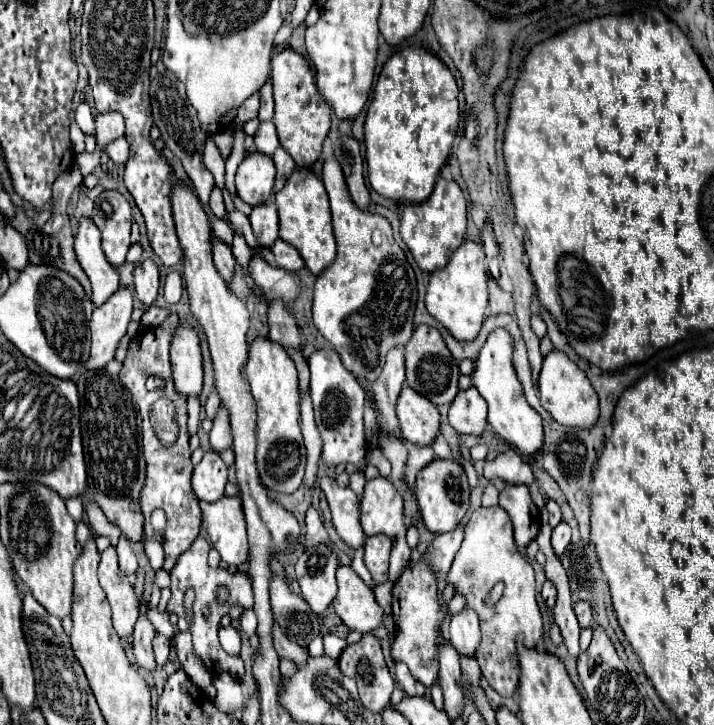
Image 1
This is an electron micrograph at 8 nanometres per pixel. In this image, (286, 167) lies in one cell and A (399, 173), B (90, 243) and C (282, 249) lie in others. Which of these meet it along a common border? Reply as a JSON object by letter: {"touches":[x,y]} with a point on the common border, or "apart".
{"A":"apart","B":"apart","C":"apart"}

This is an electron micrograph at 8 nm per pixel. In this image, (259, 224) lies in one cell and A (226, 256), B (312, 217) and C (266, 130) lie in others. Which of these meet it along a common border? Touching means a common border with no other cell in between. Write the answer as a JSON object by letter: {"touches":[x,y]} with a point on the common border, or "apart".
{"A":"apart","B":{"touches":[277,216]},"C":"apart"}

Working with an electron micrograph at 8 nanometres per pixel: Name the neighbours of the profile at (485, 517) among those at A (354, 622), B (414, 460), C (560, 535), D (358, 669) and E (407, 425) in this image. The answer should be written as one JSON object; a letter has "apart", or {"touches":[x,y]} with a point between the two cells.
{"A":"apart","B":"apart","C":"apart","D":"apart","E":"apart"}

